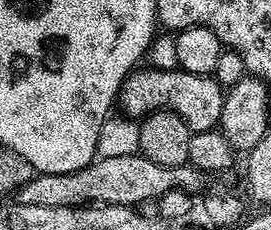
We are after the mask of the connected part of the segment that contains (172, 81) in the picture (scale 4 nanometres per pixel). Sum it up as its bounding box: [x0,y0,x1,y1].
[119,68,226,134]

